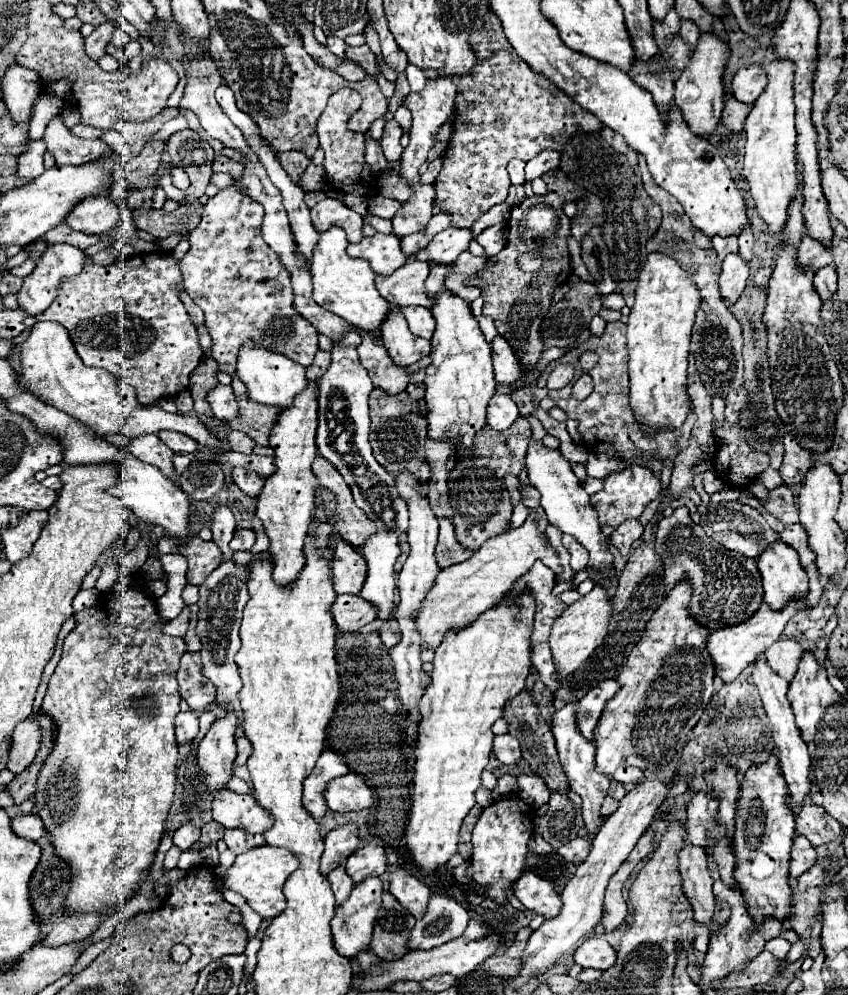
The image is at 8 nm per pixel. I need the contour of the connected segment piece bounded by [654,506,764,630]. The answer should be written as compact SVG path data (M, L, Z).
M686 506L658 522L654 548L664 568L664 594L668 594L680 580L688 580L694 590L688 608L694 620L704 628L718 630L742 624L742 620L750 618L760 608L764 592L756 560L732 554L716 540L710 540L704 530L692 522Z

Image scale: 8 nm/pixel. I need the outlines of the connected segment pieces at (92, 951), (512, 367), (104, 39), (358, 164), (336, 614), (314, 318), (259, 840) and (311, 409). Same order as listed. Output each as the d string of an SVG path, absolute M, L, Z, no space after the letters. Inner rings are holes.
M112 936L110 938L106 938L106 940L102 940L102 942L98 942L98 944L92 944L92 946L88 946L82 954L80 954L80 958L78 958L78 962L74 964L74 968L70 970L70 974L78 974L78 972L82 972L106 946L110 946L110 940L112 940Z
M496 336L492 340L492 358L494 358L494 378L500 384L512 384L522 376L522 366L518 364L518 358L510 344L502 338Z
M104 22L102 26L98 26L86 40L84 40L84 52L88 54L88 58L92 60L98 60L100 56L106 54L106 46L112 38L112 32L114 32L116 24L114 22Z
M344 88L344 90L338 90L336 94L332 94L326 110L322 112L322 116L318 120L318 138L320 138L320 148L326 152L324 170L326 170L328 182L336 190L368 198L368 196L378 194L378 190L376 190L378 176L374 176L374 172L370 172L370 168L366 168L366 162L364 162L364 136L356 134L356 132L350 132L346 128L348 118L358 108L360 108L360 94L356 90Z
M350 594L336 596L336 600L330 608L330 614L332 614L338 630L342 630L342 632L356 632L362 626L376 620L374 606L368 604L366 600L362 600L360 596L350 596Z
M296 296L294 308L296 308L296 312L302 314L302 318L306 318L320 334L326 334L330 340L340 340L340 336L344 336L346 328L356 330L354 326L346 324L340 316L330 314L324 308L320 308L312 298L306 300L304 296Z
M226 830L224 834L224 842L228 844L228 848L238 856L250 848L256 848L256 846L264 846L266 840L262 834L246 834L242 830Z
M308 382L306 392L294 398L294 404L278 414L278 424L270 434L270 446L274 448L276 472L266 478L266 484L258 496L256 512L264 522L264 532L270 538L270 556L274 558L274 580L282 586L290 584L304 568L302 544L308 534L314 510L314 484L318 478L312 474L312 462L316 458L316 424L318 424L318 386Z

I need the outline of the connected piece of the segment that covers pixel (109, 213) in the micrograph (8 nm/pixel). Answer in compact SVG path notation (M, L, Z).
M96 196L96 200L82 200L74 212L66 218L64 224L68 224L74 230L86 232L86 234L108 234L118 222L118 208L108 196Z

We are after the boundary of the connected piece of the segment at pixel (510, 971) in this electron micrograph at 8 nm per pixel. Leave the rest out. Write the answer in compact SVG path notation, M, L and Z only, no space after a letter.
M530 928L520 932L520 940L516 940L516 946L510 946L500 956L490 956L482 964L484 970L490 974L496 974L496 976L504 976L504 978L518 976L518 972L522 970L522 952L524 952L524 946L526 946L526 940L530 934L532 934Z

